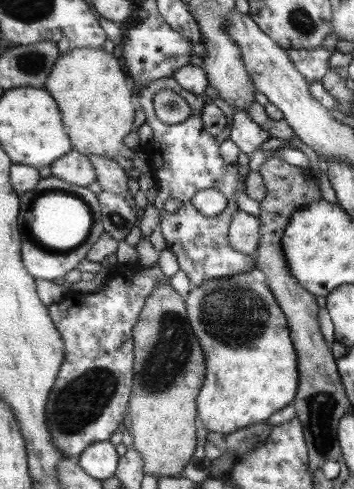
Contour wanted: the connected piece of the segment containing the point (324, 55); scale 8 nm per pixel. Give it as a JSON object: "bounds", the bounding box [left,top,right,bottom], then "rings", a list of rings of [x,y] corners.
{"bounds":[284,47,335,82],"rings":[[[316,47],[314,49],[299,48],[298,50],[290,48],[290,50],[284,51],[296,66],[296,70],[308,82],[316,82],[329,71],[328,60],[334,50],[335,48],[332,47]]]}

